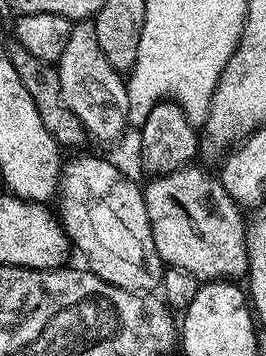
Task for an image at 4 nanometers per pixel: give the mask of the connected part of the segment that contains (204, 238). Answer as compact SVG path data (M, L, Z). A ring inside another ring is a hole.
M188 164L182 166L179 170L170 171L167 174L160 174L151 178L152 182L148 186L142 187L143 200L145 202L145 212L149 216L149 228L153 236L153 244L157 248L159 258L167 266L173 268L181 268L185 272L193 272L193 276L197 276L201 280L235 280L246 275L247 272L247 234L245 231L245 218L241 213L240 207L231 199L229 192L225 192L225 188L219 183L218 177L214 173L211 174L207 170L202 170L199 164Z

